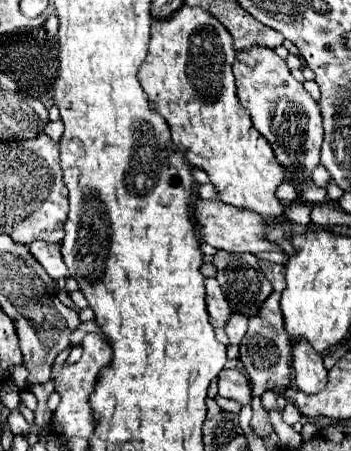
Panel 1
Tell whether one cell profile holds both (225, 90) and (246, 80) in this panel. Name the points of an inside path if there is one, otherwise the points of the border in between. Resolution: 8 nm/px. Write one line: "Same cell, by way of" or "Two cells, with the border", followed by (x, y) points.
Two cells, with the border (236, 51), (232, 72), (236, 83), (237, 97), (241, 105), (249, 111), (255, 129), (269, 141), (276, 155)

